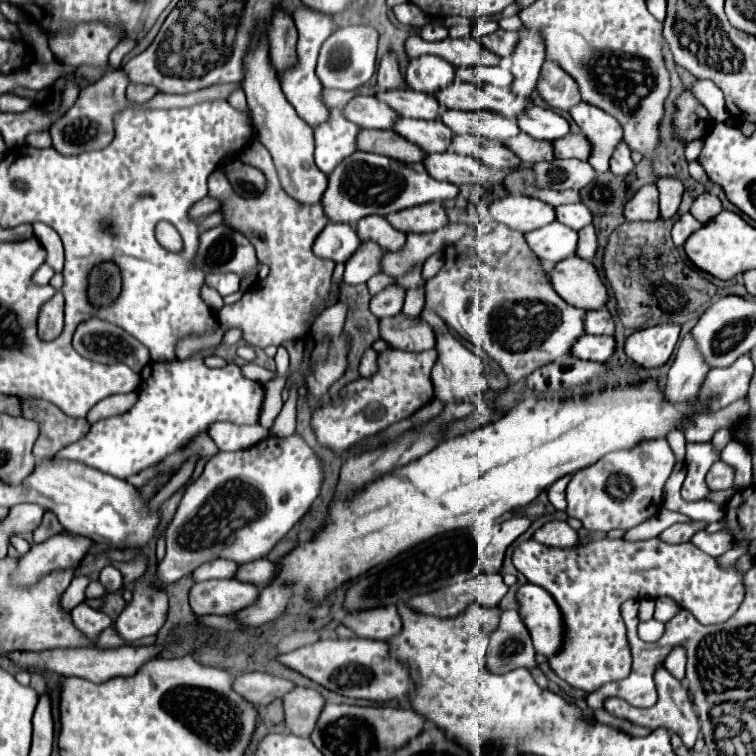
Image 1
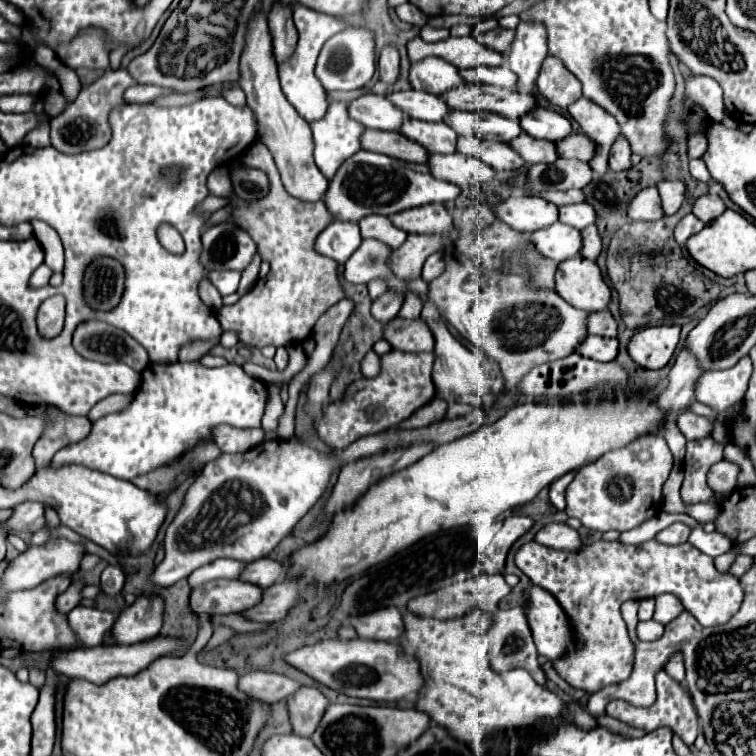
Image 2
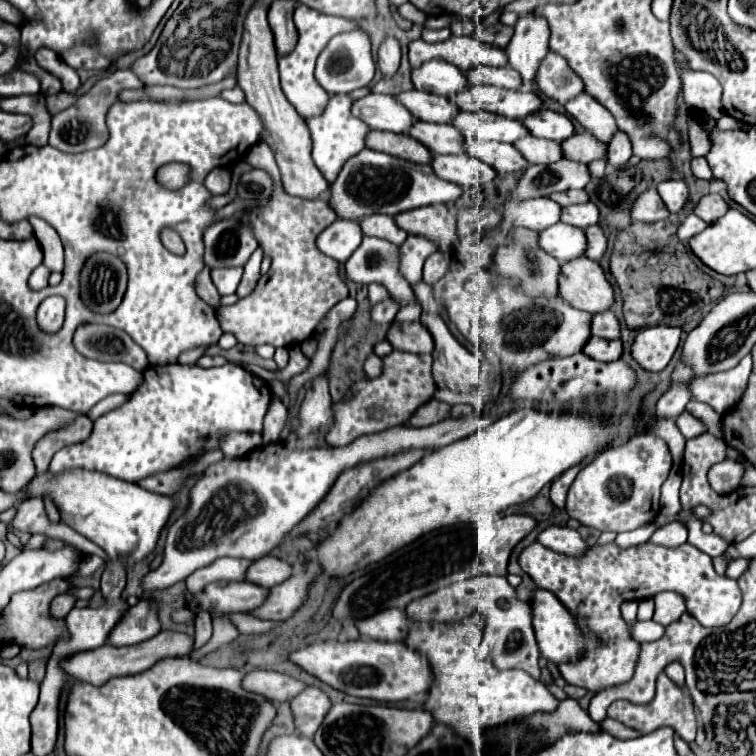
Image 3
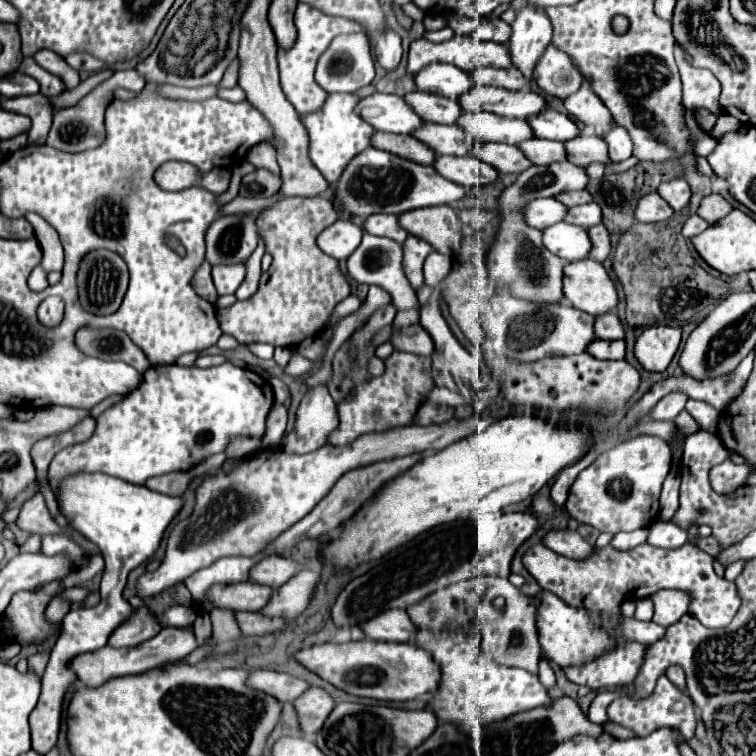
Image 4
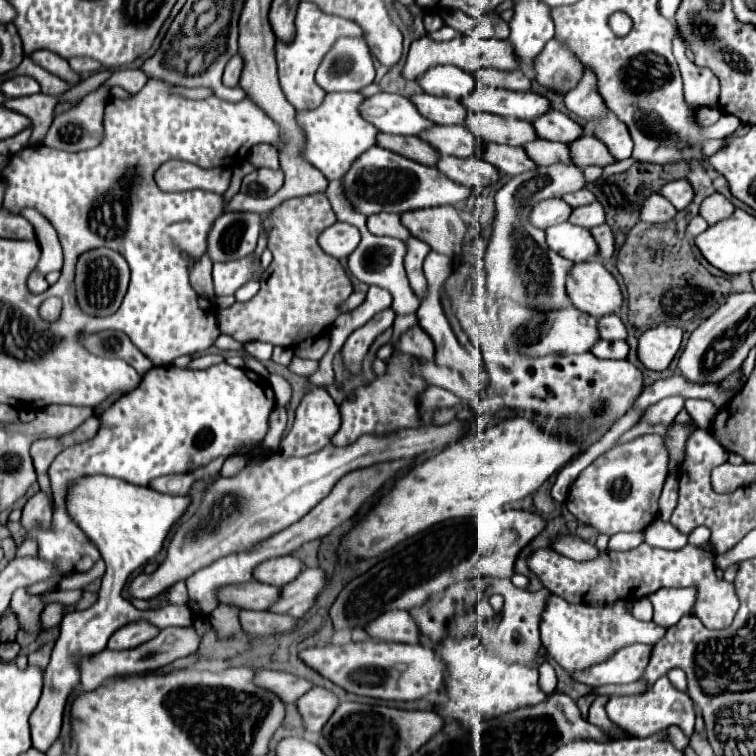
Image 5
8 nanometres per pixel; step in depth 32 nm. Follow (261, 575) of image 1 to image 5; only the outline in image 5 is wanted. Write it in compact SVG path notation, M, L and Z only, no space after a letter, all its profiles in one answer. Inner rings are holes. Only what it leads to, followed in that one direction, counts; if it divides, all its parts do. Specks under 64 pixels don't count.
M280 556L280 558L272 558L272 560L264 560L262 564L258 564L252 572L254 580L262 582L262 584L270 584L270 586L278 586L282 588L284 584L292 582L302 570L302 562L294 556Z

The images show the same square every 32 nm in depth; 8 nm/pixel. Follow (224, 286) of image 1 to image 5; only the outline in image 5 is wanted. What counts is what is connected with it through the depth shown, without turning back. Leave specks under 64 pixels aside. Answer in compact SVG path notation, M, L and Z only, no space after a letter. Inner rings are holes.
M252 254L246 256L244 260L236 260L236 262L228 262L228 264L214 264L214 290L216 296L228 296L234 294L242 284L246 284L250 280L254 272L254 258Z

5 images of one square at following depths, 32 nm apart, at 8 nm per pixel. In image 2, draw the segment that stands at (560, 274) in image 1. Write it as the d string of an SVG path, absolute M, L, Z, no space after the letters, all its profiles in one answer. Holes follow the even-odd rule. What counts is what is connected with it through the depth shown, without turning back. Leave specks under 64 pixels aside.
M574 256L556 268L556 292L574 308L586 312L604 310L610 302L610 288L596 262Z

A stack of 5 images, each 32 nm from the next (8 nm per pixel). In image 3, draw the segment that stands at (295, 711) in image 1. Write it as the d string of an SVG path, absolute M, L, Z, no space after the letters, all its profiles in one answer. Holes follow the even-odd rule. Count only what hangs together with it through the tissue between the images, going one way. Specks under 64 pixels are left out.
M308 686L298 696L294 696L290 700L290 708L298 734L312 738L314 732L320 728L324 716L328 714L330 706L332 702L328 700L328 696L316 686Z

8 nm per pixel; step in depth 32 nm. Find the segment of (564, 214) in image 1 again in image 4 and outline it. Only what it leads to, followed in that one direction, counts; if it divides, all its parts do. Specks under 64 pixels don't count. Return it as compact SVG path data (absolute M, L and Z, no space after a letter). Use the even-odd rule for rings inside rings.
M596 202L590 204L582 204L582 206L572 206L568 208L564 222L568 224L576 224L580 228L590 228L592 224L600 224L602 216L600 216L600 206Z

